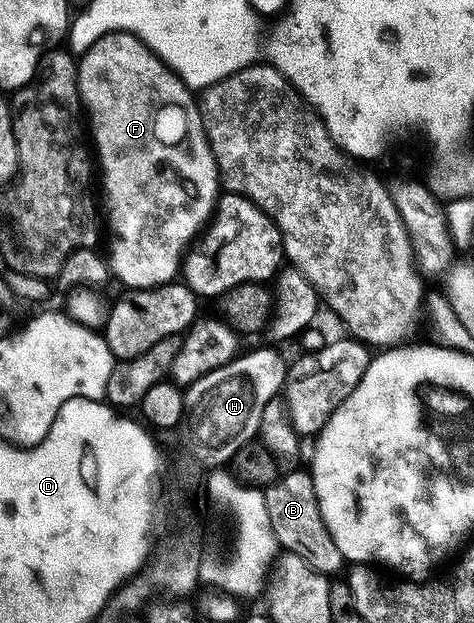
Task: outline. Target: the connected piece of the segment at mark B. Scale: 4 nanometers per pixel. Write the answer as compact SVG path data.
M295 468L284 473L262 491L261 500L265 504L265 512L269 512L273 536L286 553L301 556L301 560L309 563L319 574L334 576L339 569L344 569L345 556L339 546L333 544L331 530L325 528L323 507L317 504L315 495L315 480L306 469Z

